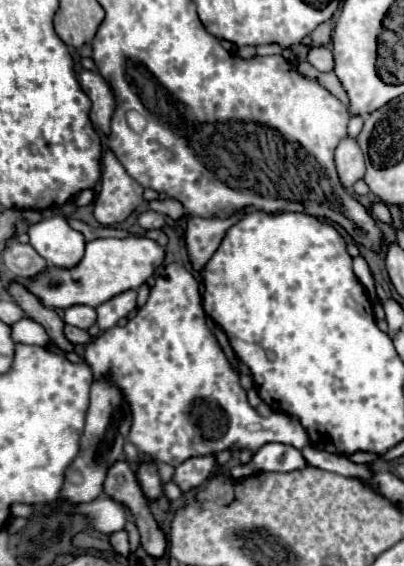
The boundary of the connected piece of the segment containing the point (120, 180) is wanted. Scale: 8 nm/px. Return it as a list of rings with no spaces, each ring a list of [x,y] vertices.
[[[105,151],[101,191],[95,199],[95,219],[101,225],[121,223],[141,201],[143,187],[129,177],[111,151]]]

